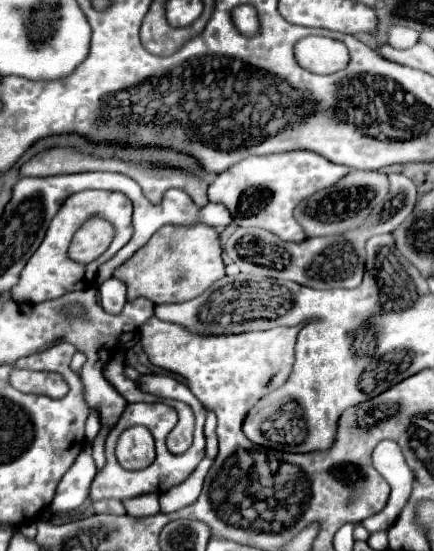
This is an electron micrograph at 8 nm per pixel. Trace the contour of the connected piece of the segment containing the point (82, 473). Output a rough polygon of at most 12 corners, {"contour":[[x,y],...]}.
{"contour":[[91,445],[59,481],[51,511],[79,509],[95,479]]}

